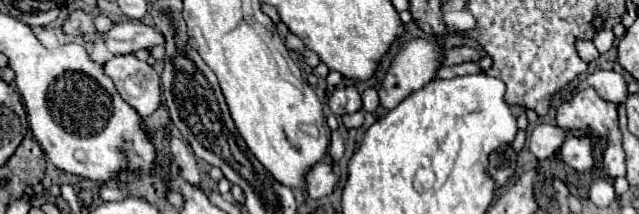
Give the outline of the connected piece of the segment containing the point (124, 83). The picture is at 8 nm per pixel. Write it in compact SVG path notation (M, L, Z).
M119 54L103 64L105 74L115 82L121 98L137 110L141 118L151 116L161 106L159 74L135 54Z

